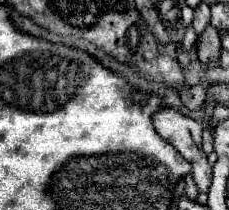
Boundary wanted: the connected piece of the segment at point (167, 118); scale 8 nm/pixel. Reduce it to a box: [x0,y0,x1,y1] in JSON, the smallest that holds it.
[151,107,211,191]

